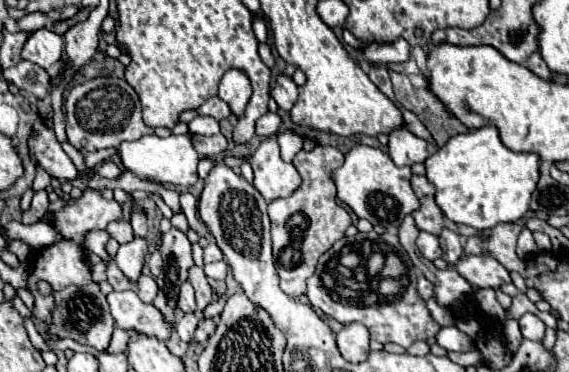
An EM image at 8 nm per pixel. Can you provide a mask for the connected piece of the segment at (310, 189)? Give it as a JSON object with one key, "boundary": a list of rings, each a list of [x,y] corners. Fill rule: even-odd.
{"boundary":[[[316,145],[312,151],[300,151],[294,157],[294,167],[302,177],[302,185],[286,199],[274,199],[268,205],[268,215],[272,221],[272,231],[290,233],[300,231],[302,243],[286,241],[282,253],[276,261],[280,275],[280,287],[290,297],[300,297],[306,293],[306,279],[316,271],[316,263],[322,253],[326,253],[338,239],[344,237],[346,229],[352,225],[350,213],[336,201],[336,185],[332,183],[332,171],[344,163],[344,155],[336,147]],[[294,213],[302,213],[306,219],[290,219]]]}

